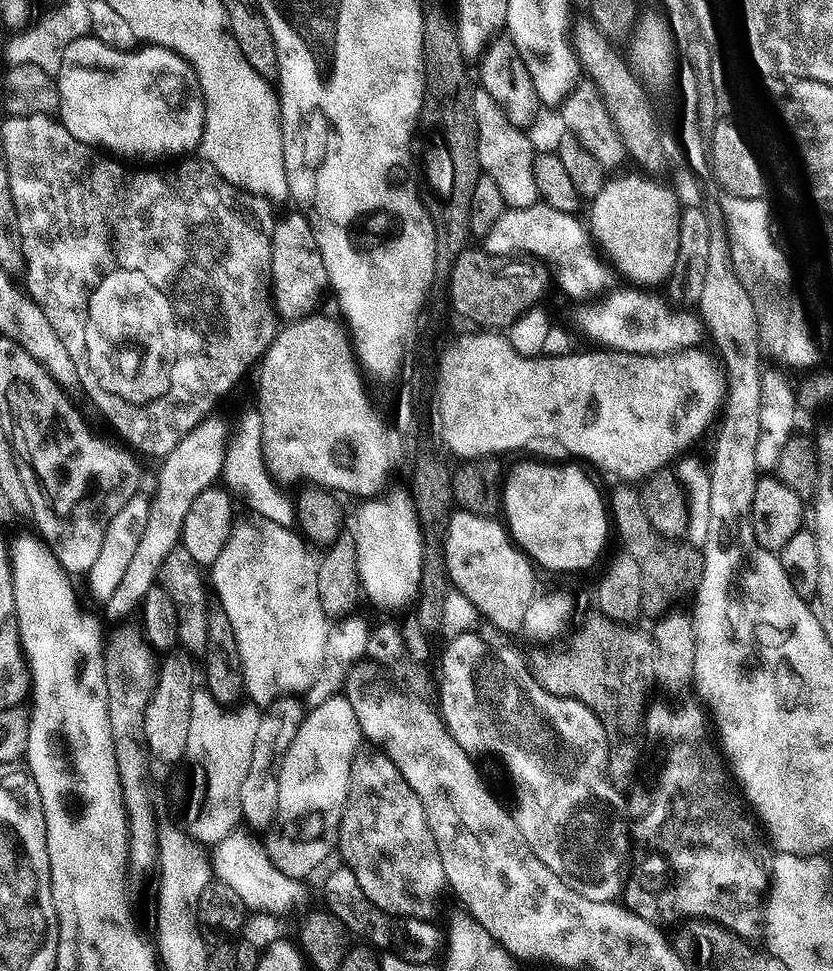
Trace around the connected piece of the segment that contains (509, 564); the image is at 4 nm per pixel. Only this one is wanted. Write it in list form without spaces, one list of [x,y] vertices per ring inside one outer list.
[[[463,510],[453,511],[443,533],[443,556],[451,587],[470,598],[483,619],[485,616],[504,632],[519,633],[523,629],[527,607],[538,592],[537,569],[533,561],[516,547],[515,540],[499,519]]]

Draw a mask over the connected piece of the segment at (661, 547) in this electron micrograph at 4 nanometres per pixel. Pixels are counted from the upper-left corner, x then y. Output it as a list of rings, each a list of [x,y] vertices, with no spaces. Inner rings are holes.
[[[616,482],[612,493],[607,493],[606,504],[610,509],[610,520],[614,525],[614,532],[620,535],[620,540],[626,552],[633,556],[641,567],[643,615],[658,618],[672,605],[678,596],[686,592],[691,593],[702,578],[704,557],[699,547],[684,540],[668,540],[646,518],[646,510],[642,499],[642,492],[635,483]]]

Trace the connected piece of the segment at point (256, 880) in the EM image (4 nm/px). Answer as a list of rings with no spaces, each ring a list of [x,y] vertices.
[[[233,834],[227,836],[221,844],[211,849],[212,871],[224,881],[230,890],[235,890],[238,898],[242,898],[245,909],[256,912],[269,912],[272,916],[288,916],[299,908],[307,909],[309,885],[304,880],[282,874],[278,866],[268,856],[263,847],[260,848],[248,836]]]

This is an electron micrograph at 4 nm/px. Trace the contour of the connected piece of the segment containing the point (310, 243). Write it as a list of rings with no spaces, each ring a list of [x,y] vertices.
[[[292,210],[273,228],[272,238],[272,278],[270,281],[271,297],[274,308],[285,321],[300,320],[317,311],[316,303],[320,295],[328,288],[326,262],[322,262],[322,250],[318,250],[318,242],[314,238],[314,230],[303,212]]]

